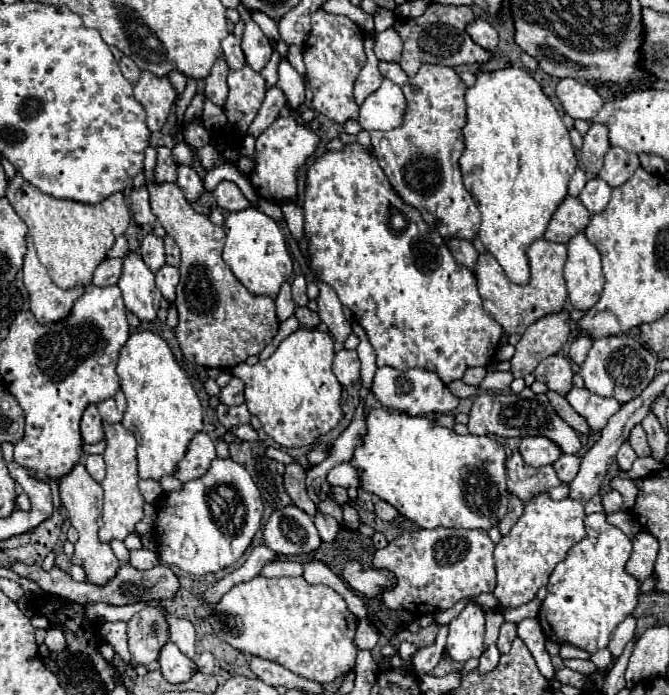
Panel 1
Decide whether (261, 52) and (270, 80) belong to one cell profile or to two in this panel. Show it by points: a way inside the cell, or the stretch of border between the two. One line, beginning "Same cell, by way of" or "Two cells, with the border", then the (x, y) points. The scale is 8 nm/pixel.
Two cells, with the border (261, 73), (261, 70), (263, 70), (263, 68), (269, 63), (272, 53), (275, 51)

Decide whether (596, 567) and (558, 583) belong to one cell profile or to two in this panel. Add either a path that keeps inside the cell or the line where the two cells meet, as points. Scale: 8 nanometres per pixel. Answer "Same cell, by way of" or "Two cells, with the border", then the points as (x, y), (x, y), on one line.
Same cell, by way of (581, 587)

